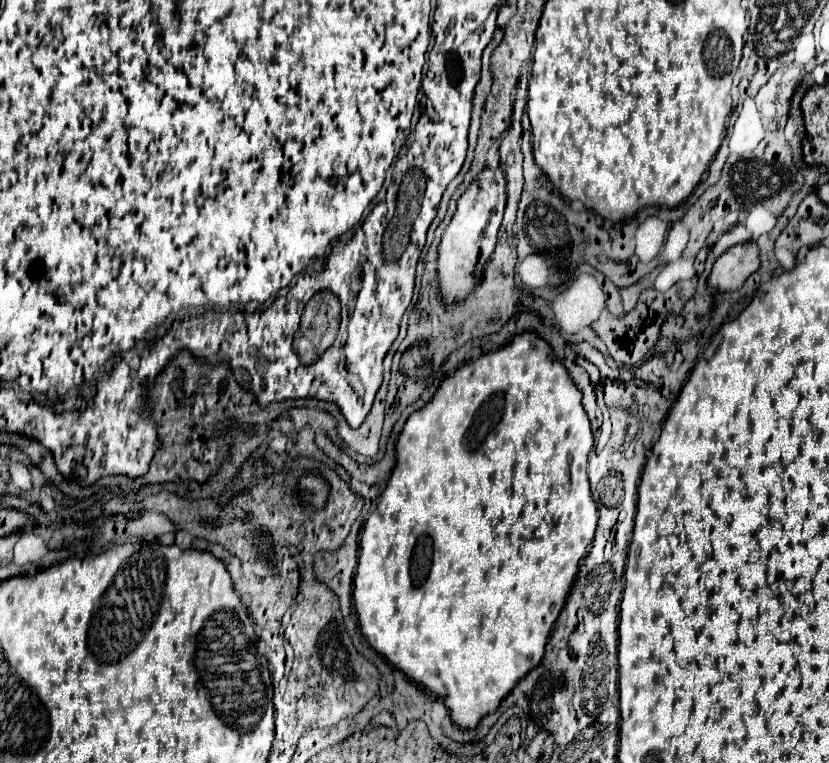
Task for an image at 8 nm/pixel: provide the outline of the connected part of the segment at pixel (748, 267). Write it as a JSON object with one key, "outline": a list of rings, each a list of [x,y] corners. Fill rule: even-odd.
{"outline":[[[743,242],[731,246],[717,258],[713,272],[709,276],[709,286],[719,288],[719,292],[739,290],[759,266],[761,266],[761,254],[755,242]]]}

